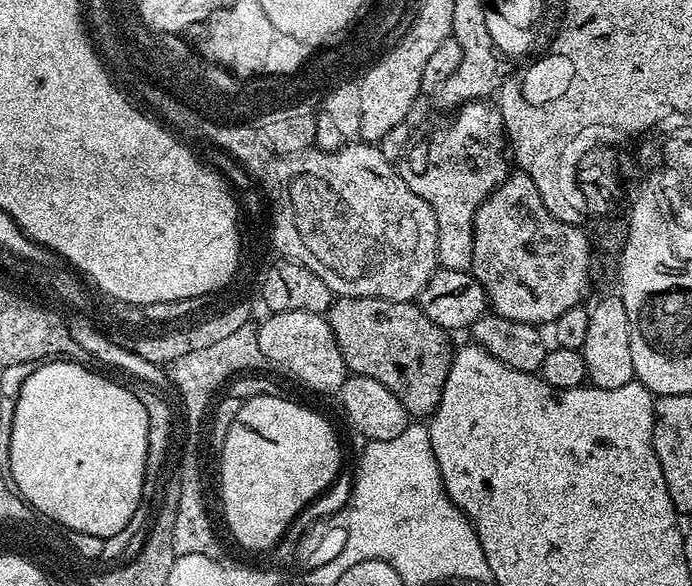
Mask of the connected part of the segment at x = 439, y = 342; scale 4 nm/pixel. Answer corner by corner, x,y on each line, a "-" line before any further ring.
341,296
333,299
326,319
351,375
382,382
402,402
409,417
431,417
440,405
444,383
450,374
454,344
448,341
449,333
435,325
418,303
373,296

